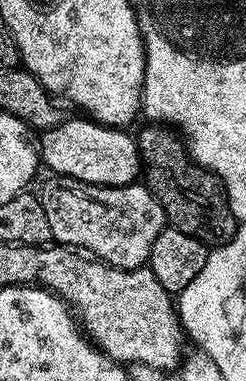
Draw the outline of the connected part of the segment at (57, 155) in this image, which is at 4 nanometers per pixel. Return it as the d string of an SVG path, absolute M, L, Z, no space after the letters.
M67 117L50 131L44 132L39 139L39 159L50 167L53 175L61 175L65 179L74 179L90 183L96 187L126 187L129 183L138 182L142 174L141 154L137 148L136 138L128 130L120 127L104 127L88 117Z

